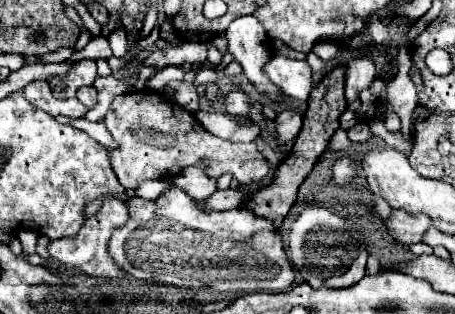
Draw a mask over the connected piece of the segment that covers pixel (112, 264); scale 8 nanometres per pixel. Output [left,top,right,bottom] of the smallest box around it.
[47,198,129,278]

